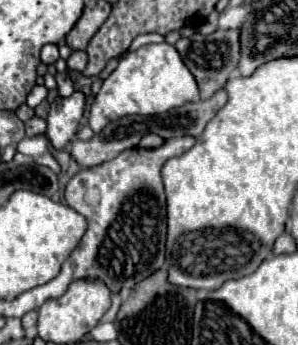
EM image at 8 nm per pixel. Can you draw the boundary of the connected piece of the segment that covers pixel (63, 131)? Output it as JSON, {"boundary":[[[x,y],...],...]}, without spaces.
{"boundary":[[[73,93],[67,99],[57,97],[51,103],[51,111],[47,117],[47,139],[55,149],[65,149],[65,145],[77,135],[83,109],[85,109],[83,93]]]}

